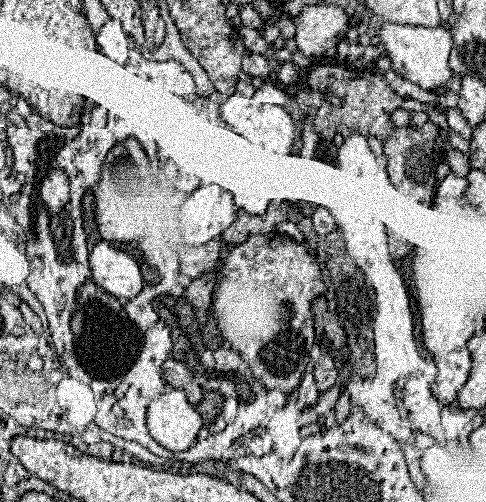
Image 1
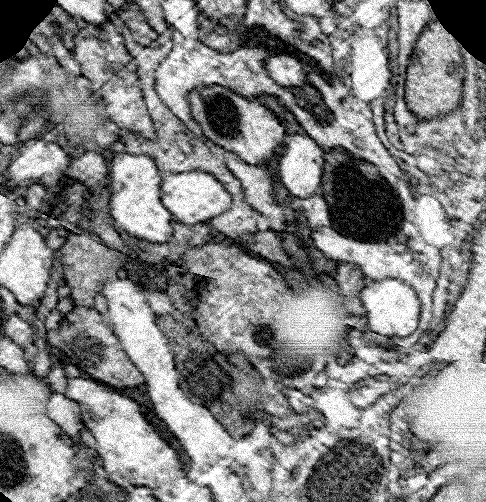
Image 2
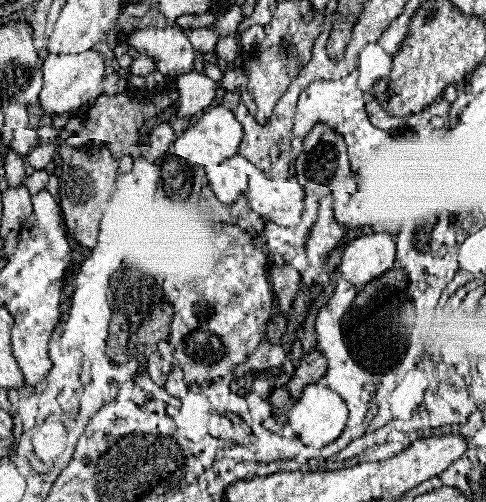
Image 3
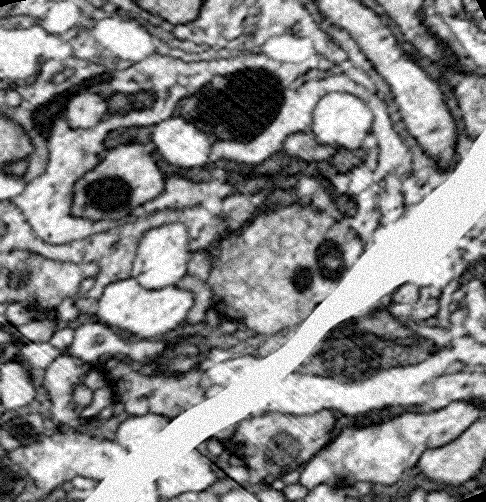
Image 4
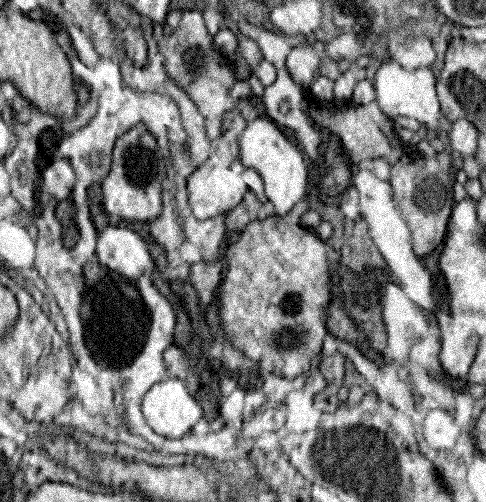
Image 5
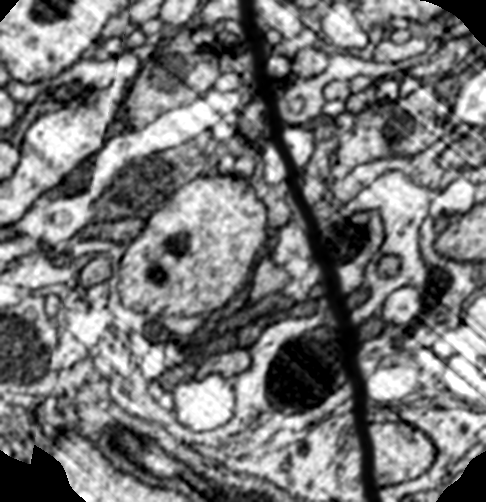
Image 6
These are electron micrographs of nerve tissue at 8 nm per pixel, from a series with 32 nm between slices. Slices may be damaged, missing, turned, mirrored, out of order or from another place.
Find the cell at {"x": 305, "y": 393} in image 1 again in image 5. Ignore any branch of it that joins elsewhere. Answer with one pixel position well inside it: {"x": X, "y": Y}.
{"x": 316, "y": 383}

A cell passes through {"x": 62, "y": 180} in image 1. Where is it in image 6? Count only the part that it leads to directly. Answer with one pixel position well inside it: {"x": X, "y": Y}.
{"x": 402, "y": 308}

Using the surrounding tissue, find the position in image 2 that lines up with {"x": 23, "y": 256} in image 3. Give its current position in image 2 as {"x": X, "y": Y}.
{"x": 106, "y": 439}

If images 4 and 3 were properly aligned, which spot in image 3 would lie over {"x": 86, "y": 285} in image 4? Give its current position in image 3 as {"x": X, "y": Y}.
{"x": 250, "y": 108}

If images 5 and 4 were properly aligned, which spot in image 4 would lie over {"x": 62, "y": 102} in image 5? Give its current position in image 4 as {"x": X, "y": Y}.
{"x": 18, "y": 143}

